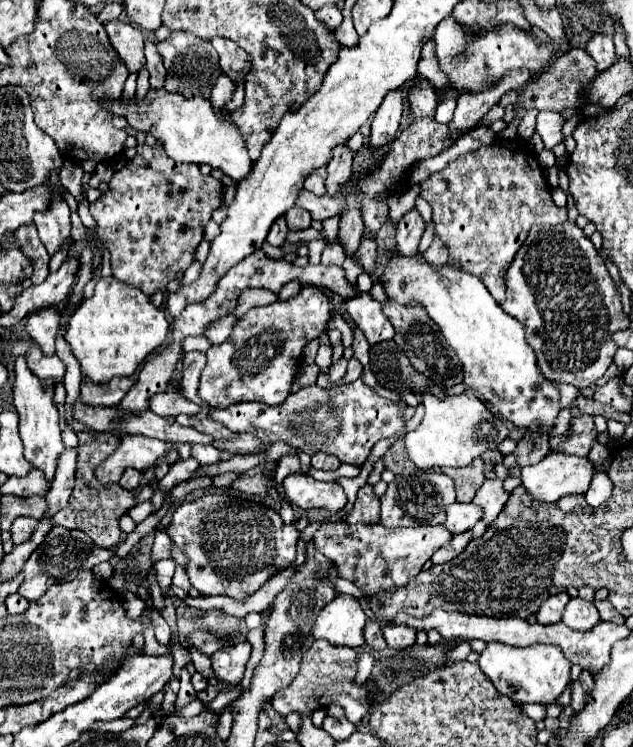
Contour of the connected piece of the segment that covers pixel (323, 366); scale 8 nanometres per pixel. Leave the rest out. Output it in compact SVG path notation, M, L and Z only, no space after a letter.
M321 344L318 349L315 363L319 367L320 372L328 369L332 364L333 347Z

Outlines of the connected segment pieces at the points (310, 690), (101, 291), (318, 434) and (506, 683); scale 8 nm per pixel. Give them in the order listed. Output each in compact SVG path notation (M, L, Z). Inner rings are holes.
M324 639L316 640L304 653L299 672L291 682L291 686L283 688L283 692L273 696L271 700L273 710L281 716L287 716L289 712L297 712L305 716L305 714L311 714L313 710L327 708L329 704L339 704L345 708L347 720L353 720L353 724L359 724L369 712L367 696L371 692L373 694L379 694L379 692L369 690L365 686L351 684L355 674L357 674L357 652L353 648L335 648L327 644Z
M111 276L111 278L99 278L99 282L95 284L95 294L89 300L85 300L71 316L65 340L69 342L73 356L81 364L83 378L91 380L93 384L107 384L113 376L131 376L143 364L143 360L165 342L167 330L169 322L165 320L165 312L161 308L155 308L149 302L149 296Z
M355 380L351 384L343 384L331 390L319 388L319 386L309 386L309 388L301 388L299 392L291 394L281 406L267 406L267 404L259 404L259 402L241 402L241 404L233 404L231 408L225 410L213 410L211 418L217 422L223 422L231 432L249 432L253 436L257 436L261 442L287 442L289 446L313 456L317 452L325 452L325 454L333 454L337 456L341 462L347 464L363 464L367 460L367 456L371 454L371 442L379 442L383 438L389 438L397 432L403 430L405 420L401 418L401 410L405 408L405 404L393 404L387 398L381 398L373 388L369 388L367 384L363 384L363 380Z
M491 642L481 652L479 666L495 684L499 694L509 696L513 702L521 706L531 704L531 702L555 704L555 700L571 682L571 664L565 660L563 652L557 646L533 644L527 648L513 648L507 644Z

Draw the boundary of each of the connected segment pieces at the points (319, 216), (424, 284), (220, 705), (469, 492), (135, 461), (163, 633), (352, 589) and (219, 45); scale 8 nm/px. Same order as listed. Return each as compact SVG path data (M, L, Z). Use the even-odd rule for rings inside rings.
M303 190L303 192L299 192L299 200L295 204L301 206L303 210L307 210L313 220L327 220L331 216L341 214L341 210L345 206L345 198L343 198L343 192L335 198L329 198L329 196L319 198L319 196L313 196L311 192Z
M395 248L385 262L379 284L389 300L403 306L417 302L427 310L429 318L439 326L443 338L463 362L465 384L473 388L483 402L497 408L505 420L519 428L529 428L535 420L541 428L555 424L555 418L561 412L559 392L541 376L535 354L525 340L523 326L503 312L477 276L449 264L433 266L417 262L417 256L403 256Z
M239 684L232 690L222 690L217 694L214 700L208 704L208 707L214 711L222 710L225 706L235 701L242 692L242 686Z
M489 450L483 456L475 458L469 466L463 466L463 468L439 468L439 470L453 478L455 488L457 488L457 500L459 502L471 502L475 492L485 482L483 472L491 470L493 464L499 462L499 460L503 460L503 456L497 450Z
M123 436L119 448L95 468L95 476L99 484L119 482L121 474L127 468L147 468L153 466L167 452L167 444L161 440L153 440L147 436Z
M157 610L151 612L151 624L153 624L153 628L155 628L155 638L157 638L157 642L163 644L163 646L167 646L167 644L169 644L169 638L171 638L171 630L169 630L167 622L161 618L161 614L159 614Z
M339 578L339 582L337 582L337 592L339 594L351 594L351 596L355 596L355 598L363 598L363 592L355 586L355 584L351 584L349 580L343 580L343 578Z
M215 38L213 48L219 54L219 64L225 76L229 76L235 84L243 84L247 70L251 70L251 56L233 40L227 38Z

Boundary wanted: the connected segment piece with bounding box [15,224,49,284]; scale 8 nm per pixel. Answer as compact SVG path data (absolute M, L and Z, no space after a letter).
M27 224L27 226L21 226L15 234L17 234L15 242L19 244L21 252L25 252L25 256L29 260L33 260L31 282L33 284L41 284L47 278L47 274L49 274L49 270L47 270L47 266L49 266L49 254L41 246L41 240L37 236L37 228L33 224Z

